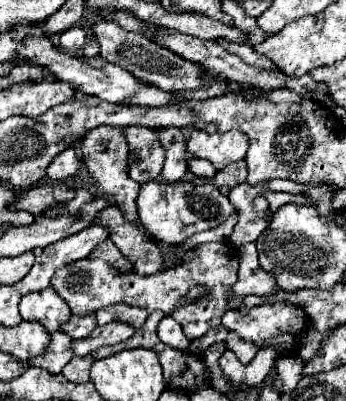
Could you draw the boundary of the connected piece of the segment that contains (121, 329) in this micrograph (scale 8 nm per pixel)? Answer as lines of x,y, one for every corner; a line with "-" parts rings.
108,323
104,327
96,327
88,337
72,341
72,351
76,355
90,355
92,351
96,351
102,345
116,345
120,341
126,341
128,337
132,337
132,325
124,325
124,323

